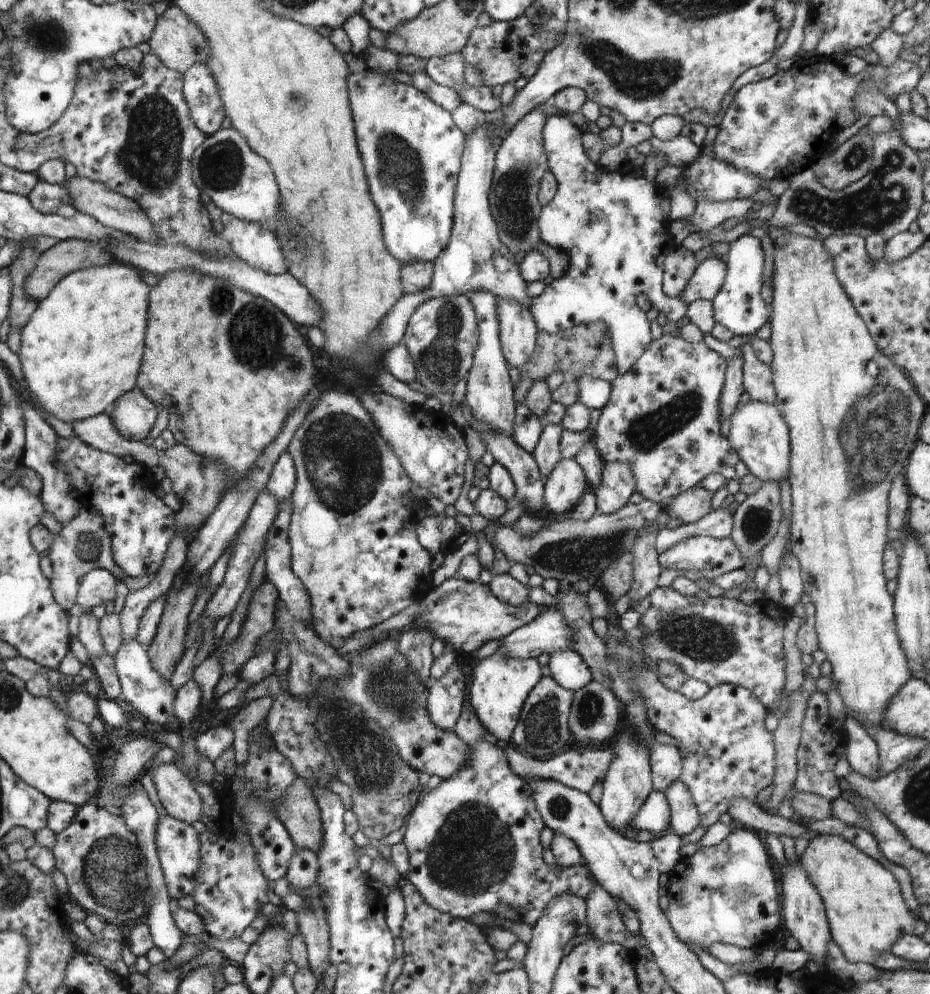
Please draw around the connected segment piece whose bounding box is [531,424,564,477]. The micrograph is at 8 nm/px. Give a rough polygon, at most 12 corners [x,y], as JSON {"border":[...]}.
{"border":[[548,424],[532,456],[548,477],[563,460],[562,424]]}

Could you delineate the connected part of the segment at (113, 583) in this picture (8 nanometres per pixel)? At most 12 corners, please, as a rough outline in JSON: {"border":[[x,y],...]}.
{"border":[[97,569],[83,580],[77,604],[92,614],[116,601],[120,580]]}

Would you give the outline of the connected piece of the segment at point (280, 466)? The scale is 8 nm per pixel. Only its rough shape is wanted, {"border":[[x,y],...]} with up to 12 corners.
{"border":[[282,454],[272,468],[266,492],[280,506],[296,486],[296,466]]}

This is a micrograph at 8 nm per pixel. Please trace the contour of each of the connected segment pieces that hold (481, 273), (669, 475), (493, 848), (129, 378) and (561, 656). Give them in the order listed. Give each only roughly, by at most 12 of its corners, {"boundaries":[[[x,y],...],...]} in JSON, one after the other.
{"boundaries":[[[486,124],[468,133],[454,234],[430,286],[404,294],[373,337],[403,343],[416,308],[486,290],[530,309],[490,194],[497,152]],[[664,334],[612,383],[592,434],[662,503],[738,478],[726,360]],[[490,737],[405,820],[432,908],[534,927],[582,863],[542,860],[532,786]],[[74,272],[22,332],[28,386],[66,424],[139,387],[152,287]],[[573,650],[552,652],[550,677],[570,691],[594,679]]]}

